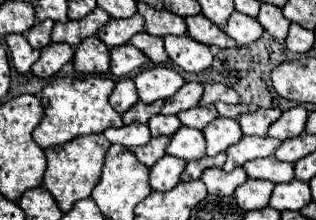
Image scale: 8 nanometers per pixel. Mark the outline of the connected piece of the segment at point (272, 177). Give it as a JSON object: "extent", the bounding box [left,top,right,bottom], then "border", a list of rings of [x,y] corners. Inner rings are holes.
{"extent":[243,156,293,184],"border":[[[275,156],[269,158],[255,158],[243,164],[245,172],[249,178],[261,178],[261,180],[269,180],[273,184],[281,184],[281,182],[289,182],[293,180],[293,164],[289,162],[279,162]]]}

